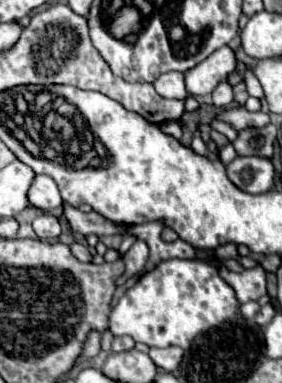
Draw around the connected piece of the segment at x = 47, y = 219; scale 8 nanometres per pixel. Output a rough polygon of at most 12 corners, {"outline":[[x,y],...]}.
{"outline":[[51,213],[33,221],[39,239],[59,239],[61,223]]}

